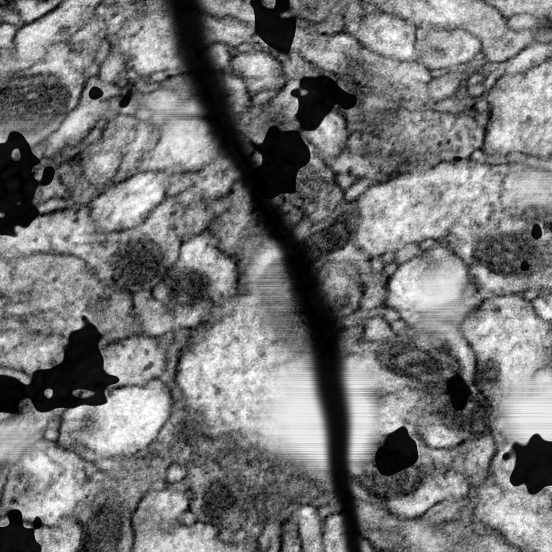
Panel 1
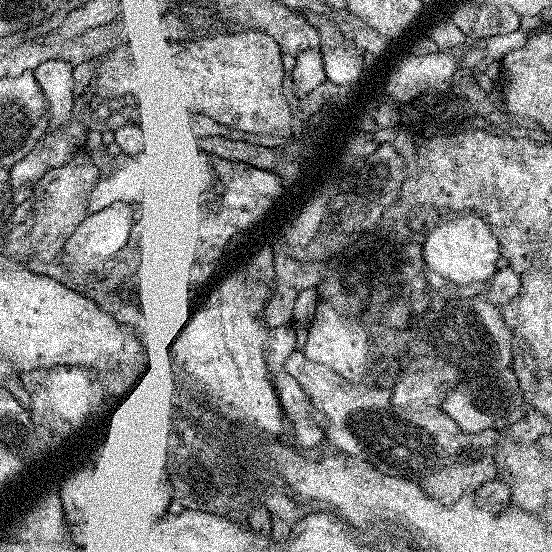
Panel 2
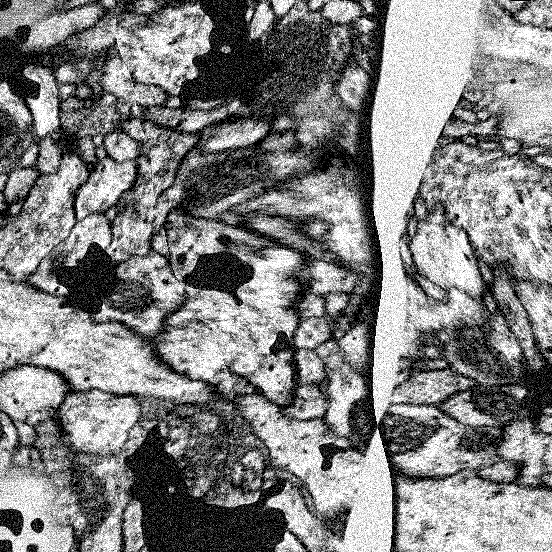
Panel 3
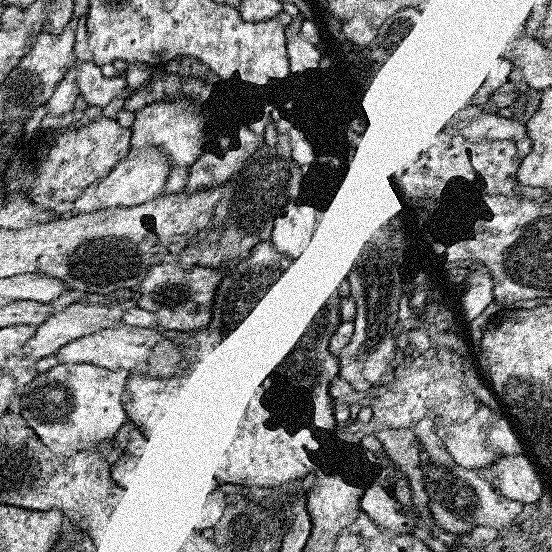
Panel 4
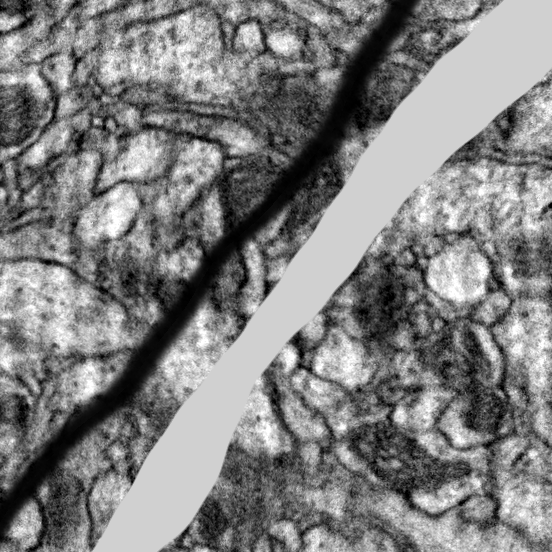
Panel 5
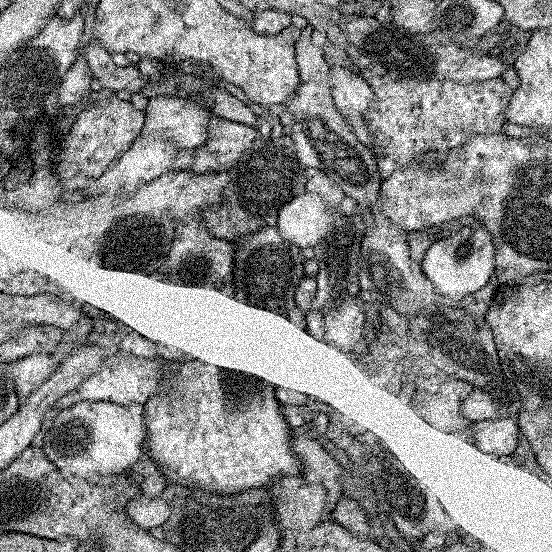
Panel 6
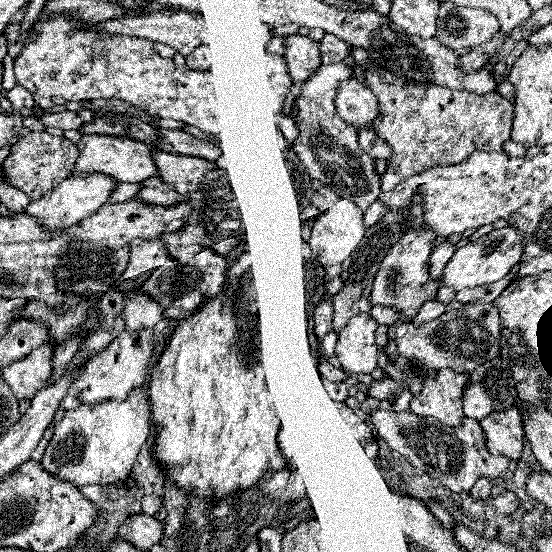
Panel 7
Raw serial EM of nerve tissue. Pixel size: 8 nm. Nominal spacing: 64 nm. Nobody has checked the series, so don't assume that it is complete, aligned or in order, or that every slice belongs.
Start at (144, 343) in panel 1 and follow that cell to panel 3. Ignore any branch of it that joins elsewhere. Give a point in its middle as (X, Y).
(27, 396)

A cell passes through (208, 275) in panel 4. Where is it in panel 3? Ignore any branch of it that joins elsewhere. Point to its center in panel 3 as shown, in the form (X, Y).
(145, 286)

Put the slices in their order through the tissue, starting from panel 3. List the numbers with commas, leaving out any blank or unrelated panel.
3, 2, 5, 1, 7, 6, 4

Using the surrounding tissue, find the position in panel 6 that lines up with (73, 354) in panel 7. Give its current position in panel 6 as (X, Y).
(69, 357)

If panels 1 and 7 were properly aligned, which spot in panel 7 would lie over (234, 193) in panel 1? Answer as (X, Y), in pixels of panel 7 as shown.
(182, 205)

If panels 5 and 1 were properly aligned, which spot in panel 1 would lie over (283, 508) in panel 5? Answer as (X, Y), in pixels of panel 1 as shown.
(300, 492)

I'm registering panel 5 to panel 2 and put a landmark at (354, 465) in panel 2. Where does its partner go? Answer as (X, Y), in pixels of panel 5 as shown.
(346, 476)

